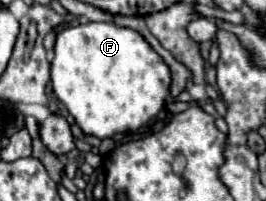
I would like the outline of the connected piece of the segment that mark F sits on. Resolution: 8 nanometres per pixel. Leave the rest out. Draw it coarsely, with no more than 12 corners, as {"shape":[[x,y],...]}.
{"shape":[[63,28],[51,82],[91,136],[147,126],[169,68],[131,28]]}

